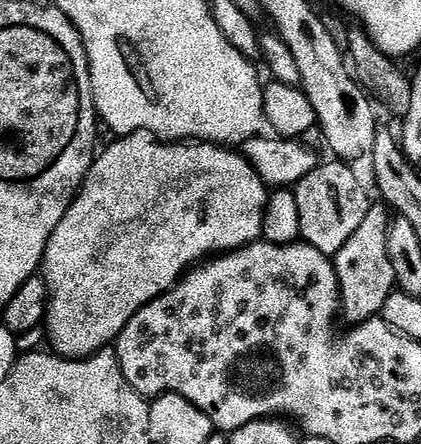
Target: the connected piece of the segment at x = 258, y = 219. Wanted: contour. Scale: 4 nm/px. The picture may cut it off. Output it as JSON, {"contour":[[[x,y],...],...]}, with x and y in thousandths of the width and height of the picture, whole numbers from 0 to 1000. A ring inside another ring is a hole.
{"contour":[[[316,297],[306,306],[280,311],[266,329],[247,336],[223,358],[202,394],[202,412],[192,430],[173,448],[173,462],[150,482],[150,500],[131,509],[121,536],[112,545],[112,563],[102,588],[102,628],[116,646],[116,698],[112,705],[112,741],[124,791],[157,811],[197,811],[228,793],[257,786],[278,764],[278,755],[321,716],[321,707],[340,689],[349,689],[368,671],[378,671],[397,653],[406,653],[420,633],[451,604],[480,592],[499,572],[532,572],[556,559],[575,559],[580,550],[606,550],[625,532],[629,475],[639,462],[641,426],[620,401],[620,390],[582,358],[570,340],[546,338],[494,320],[394,320],[375,315],[356,297]]]}

